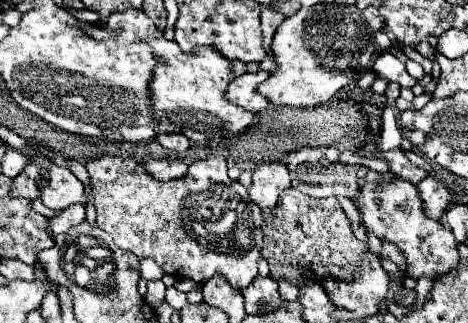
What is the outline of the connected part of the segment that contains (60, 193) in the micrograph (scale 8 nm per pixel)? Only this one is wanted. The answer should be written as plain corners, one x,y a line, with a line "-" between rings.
50,165
48,183
40,189
38,197
54,211
62,211
74,203
86,203
82,181
78,181
70,169
58,165

